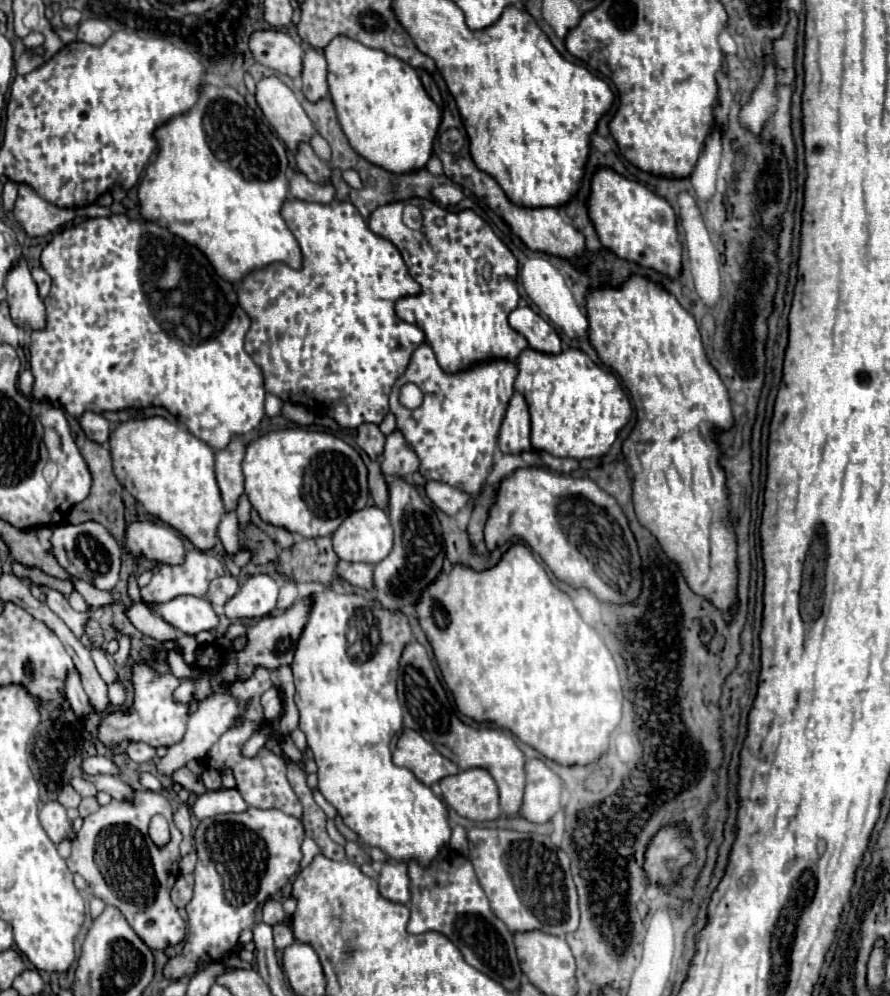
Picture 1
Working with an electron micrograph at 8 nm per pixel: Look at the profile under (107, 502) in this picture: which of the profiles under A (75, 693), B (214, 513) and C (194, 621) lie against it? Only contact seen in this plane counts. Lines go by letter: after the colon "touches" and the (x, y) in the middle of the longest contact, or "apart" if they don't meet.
A: apart
B: touches (112, 467)
C: apart

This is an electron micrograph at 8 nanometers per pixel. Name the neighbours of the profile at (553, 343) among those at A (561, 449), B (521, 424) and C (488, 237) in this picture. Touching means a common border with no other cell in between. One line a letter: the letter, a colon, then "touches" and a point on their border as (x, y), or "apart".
A: touches (545, 351)
B: apart
C: touches (515, 329)

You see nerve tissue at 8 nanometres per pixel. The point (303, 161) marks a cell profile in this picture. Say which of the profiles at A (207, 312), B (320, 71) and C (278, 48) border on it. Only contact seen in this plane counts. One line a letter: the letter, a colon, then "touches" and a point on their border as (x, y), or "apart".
A: apart
B: apart
C: apart

